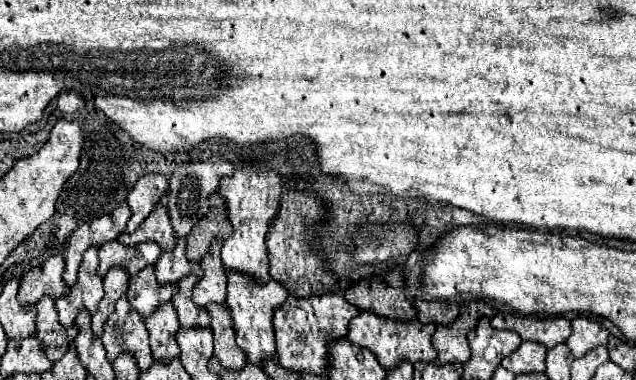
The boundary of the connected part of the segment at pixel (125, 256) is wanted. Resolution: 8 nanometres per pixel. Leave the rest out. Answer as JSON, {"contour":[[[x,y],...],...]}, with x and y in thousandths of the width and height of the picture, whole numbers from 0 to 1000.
{"contour":[[[186,632],[167,637],[167,647],[157,647],[154,658],[154,726],[167,726],[167,716],[179,700],[195,705],[204,726],[214,726],[223,705],[242,700],[252,679],[248,647],[230,637],[223,653],[201,653],[192,647]]]}

